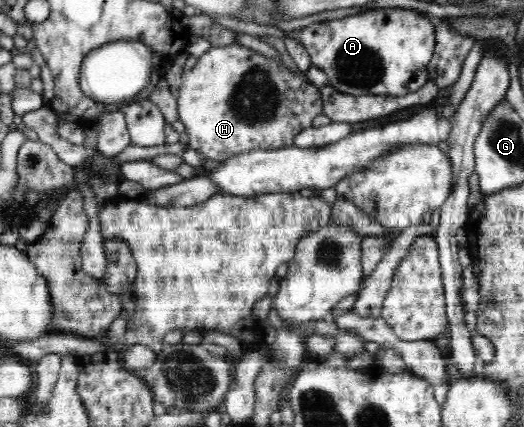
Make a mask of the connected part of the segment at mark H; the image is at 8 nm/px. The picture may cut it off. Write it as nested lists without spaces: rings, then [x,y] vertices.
[[[234,43],[213,46],[201,55],[195,66],[183,73],[177,96],[179,120],[185,125],[190,147],[213,161],[255,148],[291,147],[295,136],[324,114],[319,88],[308,78],[289,70],[282,62]]]

